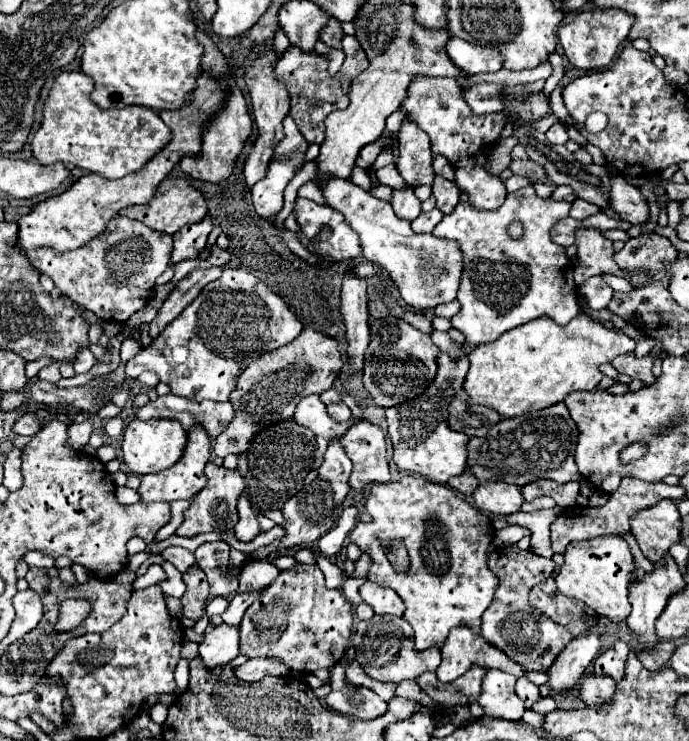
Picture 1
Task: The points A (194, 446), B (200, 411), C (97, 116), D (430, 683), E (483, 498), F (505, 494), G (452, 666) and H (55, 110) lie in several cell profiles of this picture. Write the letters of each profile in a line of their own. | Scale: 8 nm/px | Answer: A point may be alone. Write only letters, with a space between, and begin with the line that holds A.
A
B
C H
D
E F
G

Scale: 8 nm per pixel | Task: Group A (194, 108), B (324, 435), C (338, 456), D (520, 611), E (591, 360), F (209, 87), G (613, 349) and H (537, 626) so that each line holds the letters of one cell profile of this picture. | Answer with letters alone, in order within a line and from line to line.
A F
B
C
D H
E G

